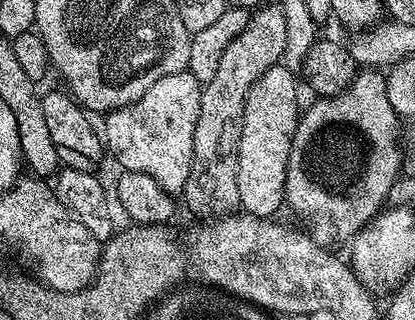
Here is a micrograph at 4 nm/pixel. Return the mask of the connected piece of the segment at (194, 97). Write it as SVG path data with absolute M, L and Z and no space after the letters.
M189 72L168 74L168 78L160 78L160 82L152 82L148 90L144 90L135 104L123 108L115 108L113 112L105 113L100 132L104 137L105 147L114 155L114 160L119 164L119 169L127 172L143 172L148 178L156 178L164 190L171 194L185 193L188 174L192 170L192 146L196 134L196 118L200 114L200 98L204 85Z

